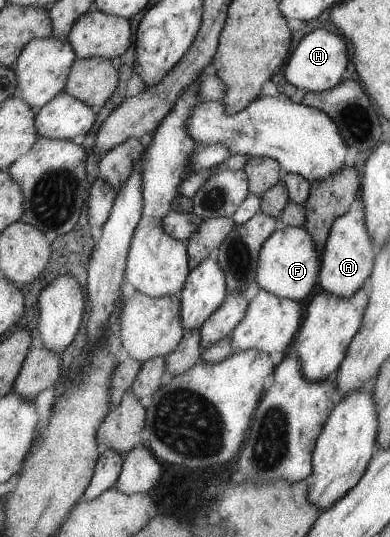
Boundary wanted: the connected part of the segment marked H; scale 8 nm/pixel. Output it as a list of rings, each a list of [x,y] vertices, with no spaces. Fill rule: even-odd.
[[[319,29],[302,38],[286,63],[284,75],[289,83],[299,89],[313,93],[324,92],[337,87],[347,78],[345,71],[349,69],[351,62],[353,63],[348,41],[342,35]]]

